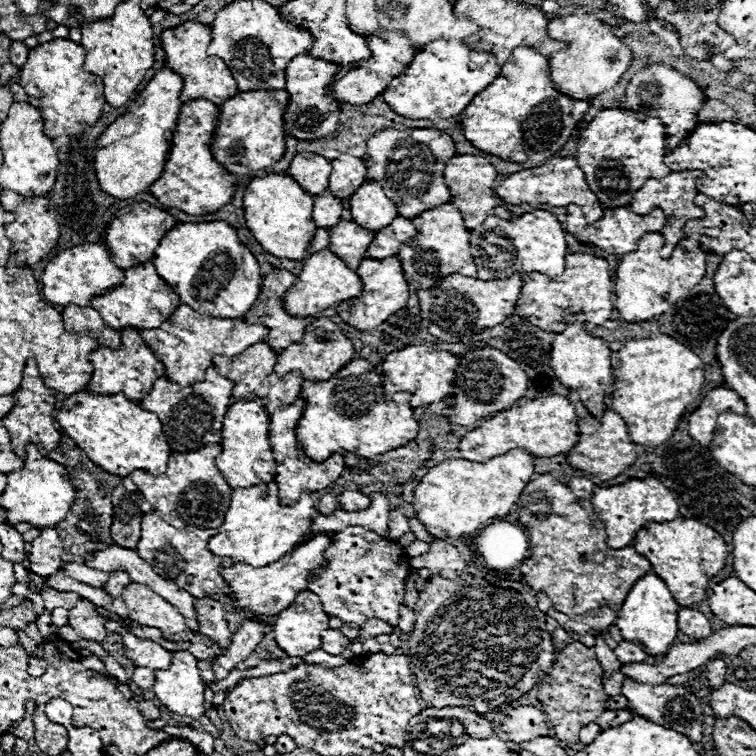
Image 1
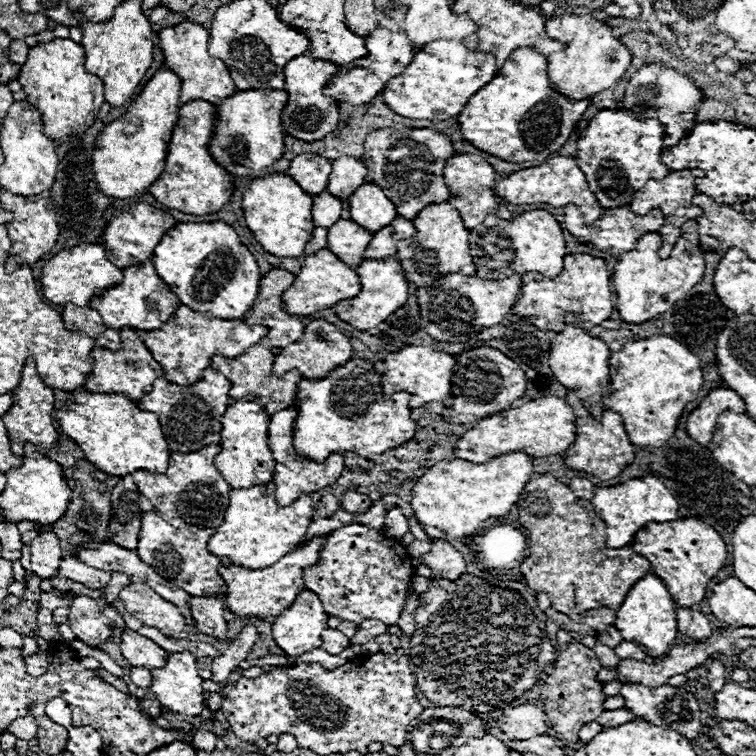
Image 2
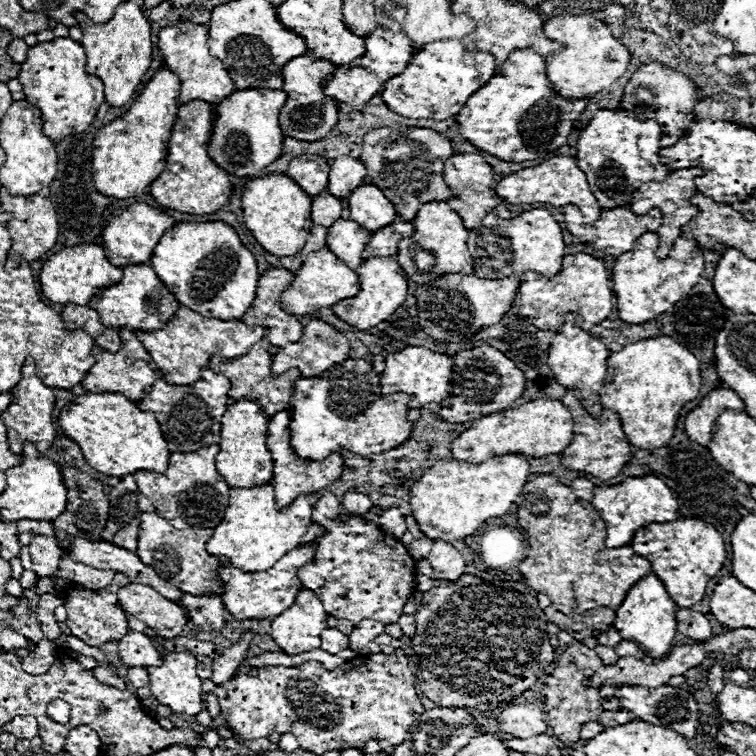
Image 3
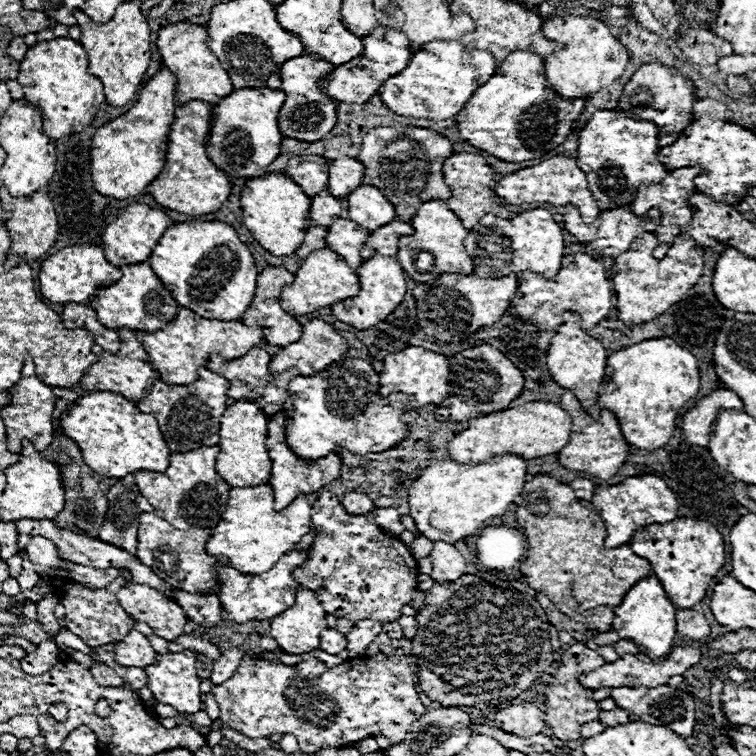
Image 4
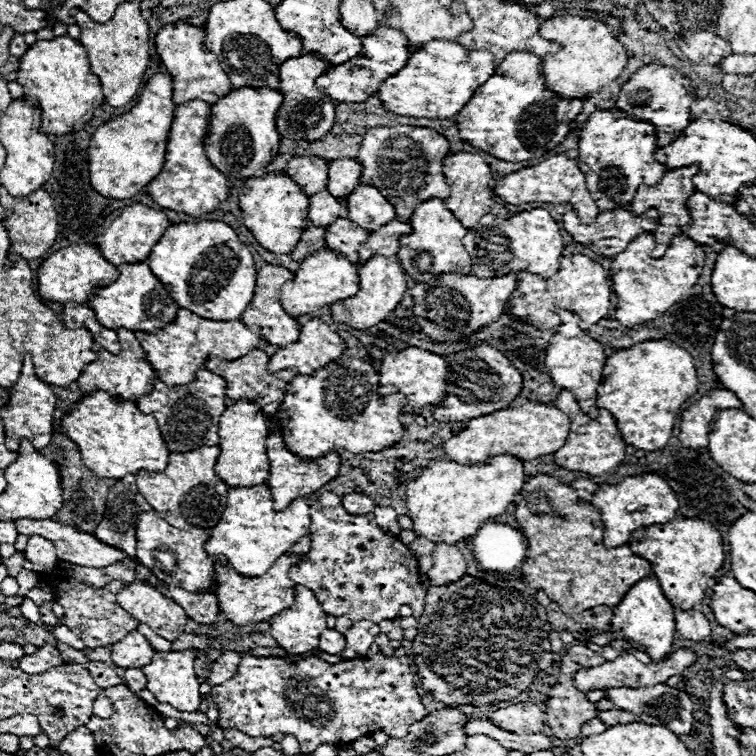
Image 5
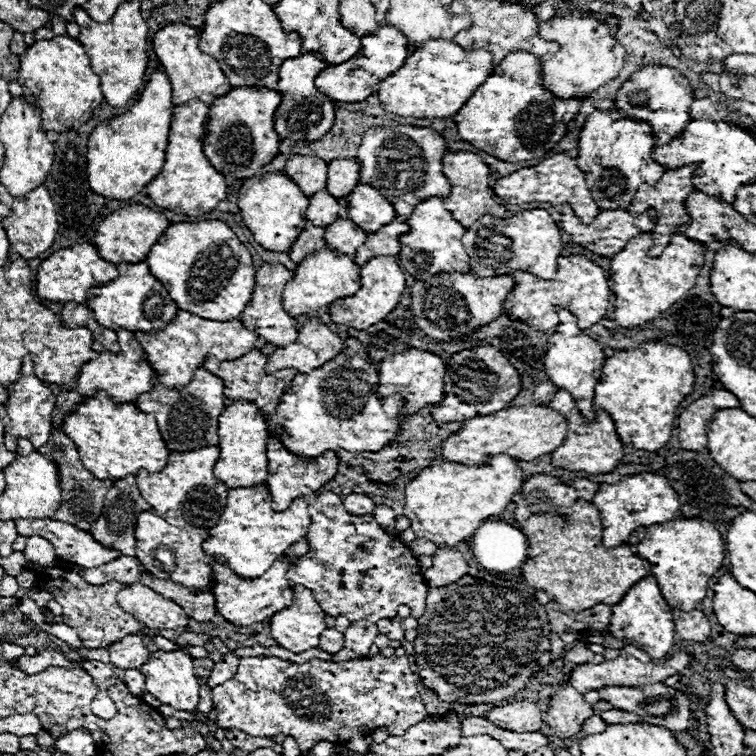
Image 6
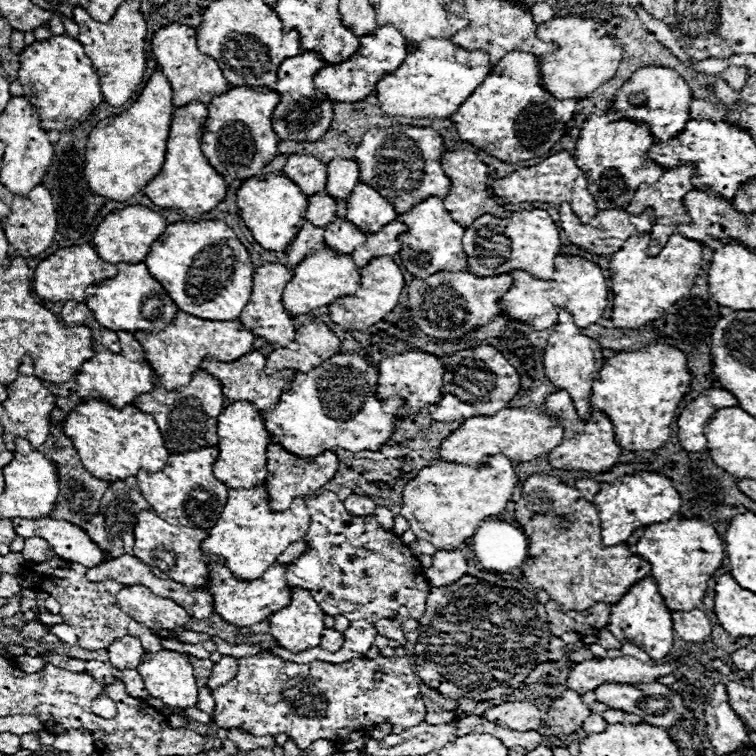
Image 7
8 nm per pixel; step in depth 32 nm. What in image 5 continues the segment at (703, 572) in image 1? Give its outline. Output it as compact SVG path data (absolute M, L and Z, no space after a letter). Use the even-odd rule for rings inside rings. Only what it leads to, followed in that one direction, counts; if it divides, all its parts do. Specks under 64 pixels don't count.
M674 518L668 524L652 524L632 532L628 546L632 552L652 564L664 596L674 608L692 610L706 596L708 580L724 564L724 542L720 532L706 520Z

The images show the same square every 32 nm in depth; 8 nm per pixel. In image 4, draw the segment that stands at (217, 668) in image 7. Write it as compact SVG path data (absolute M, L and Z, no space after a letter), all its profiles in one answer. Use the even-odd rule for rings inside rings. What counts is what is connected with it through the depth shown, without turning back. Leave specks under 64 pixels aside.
M230 648L230 650L224 650L222 656L218 660L214 660L214 668L212 668L212 676L208 678L212 684L222 684L226 682L228 678L234 676L240 660L242 660L244 652L240 648Z

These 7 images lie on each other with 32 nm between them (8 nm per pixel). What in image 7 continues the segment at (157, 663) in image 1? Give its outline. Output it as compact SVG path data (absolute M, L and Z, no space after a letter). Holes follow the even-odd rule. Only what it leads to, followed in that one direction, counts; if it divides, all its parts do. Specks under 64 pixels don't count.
M122 636L108 646L108 660L118 670L136 668L140 664L142 654L144 654L144 648L140 640L134 636Z

